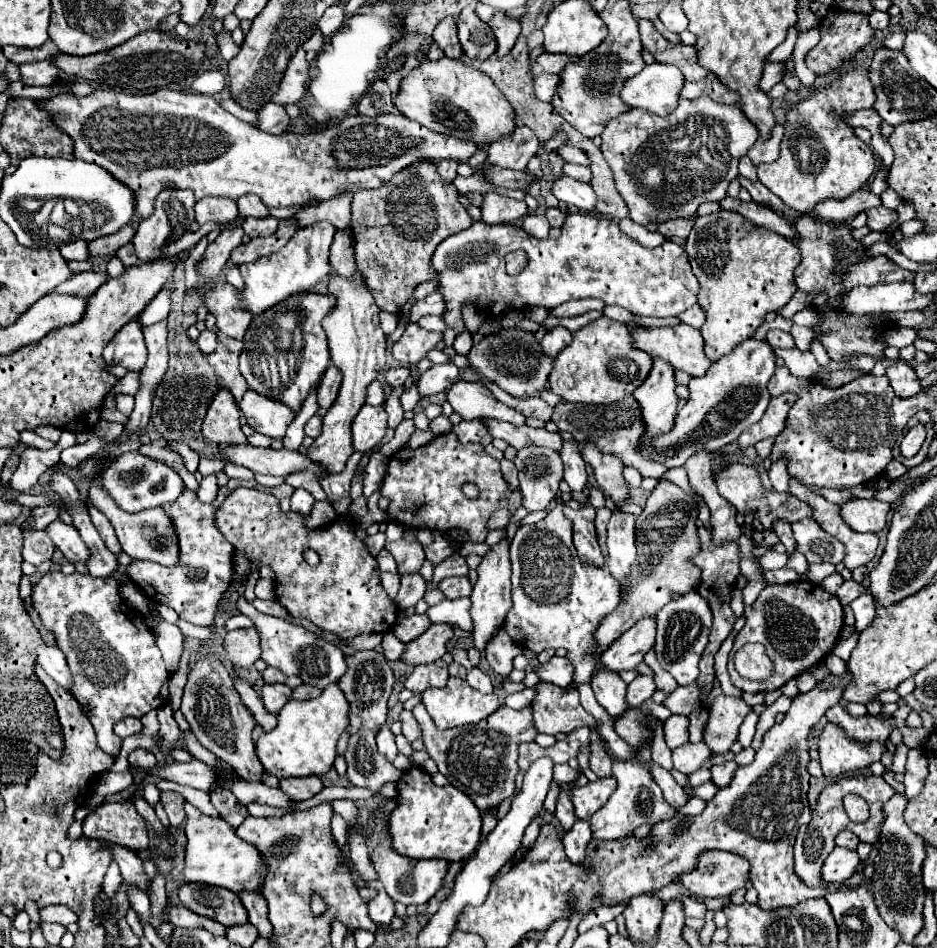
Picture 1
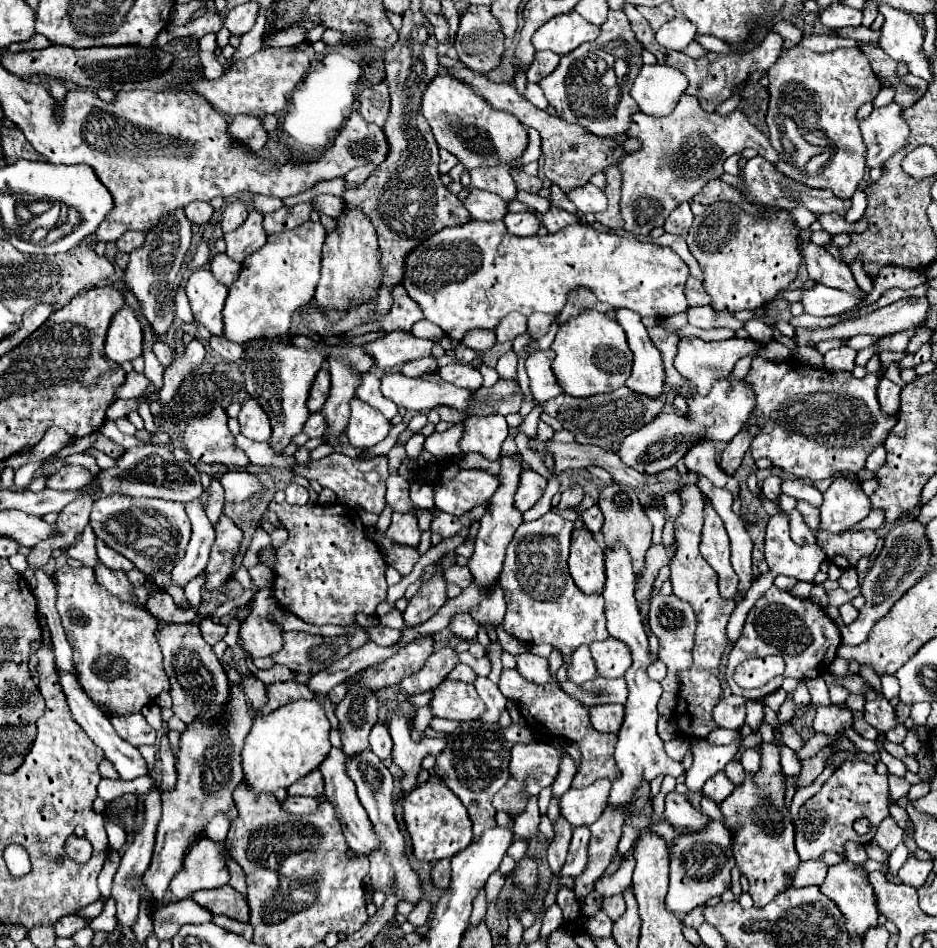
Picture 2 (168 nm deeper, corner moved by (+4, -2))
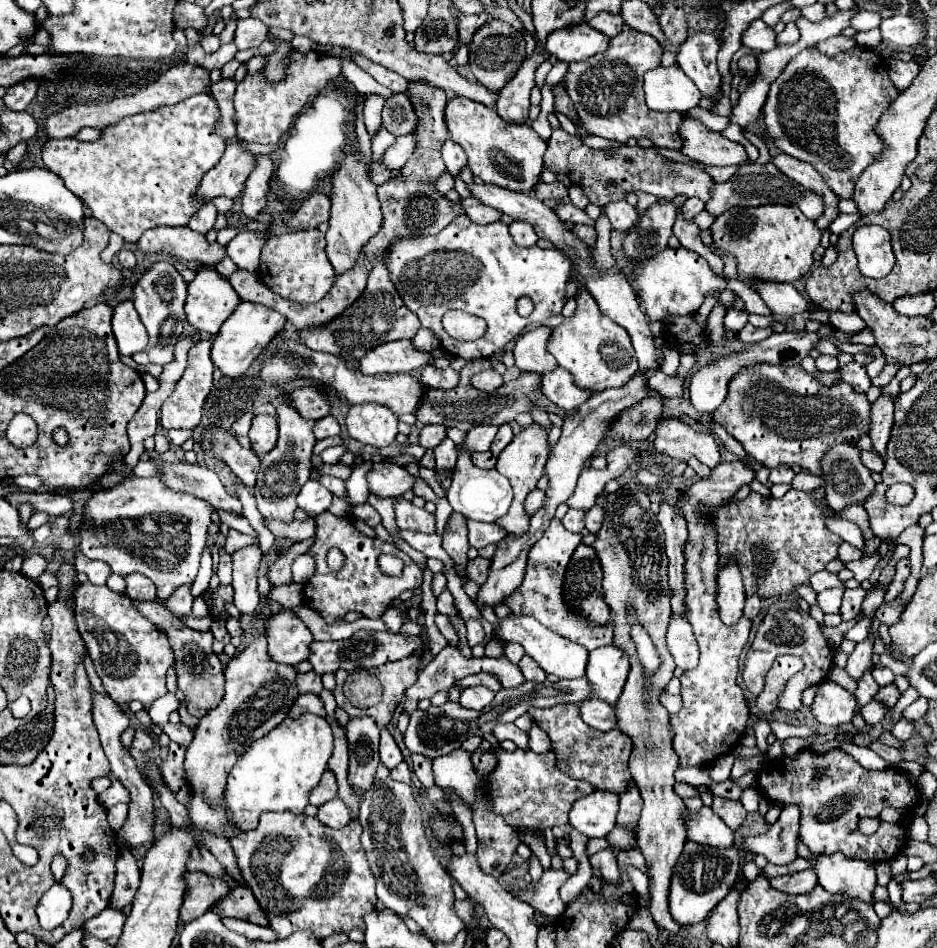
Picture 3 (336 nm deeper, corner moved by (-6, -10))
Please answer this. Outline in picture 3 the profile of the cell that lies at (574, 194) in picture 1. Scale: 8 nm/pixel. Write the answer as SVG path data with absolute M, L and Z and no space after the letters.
M615 201L603 207L603 211L607 213L607 217L611 219L611 225L615 231L621 233L631 233L631 229L635 229L639 225L639 213L635 211L633 205L629 205L627 201Z

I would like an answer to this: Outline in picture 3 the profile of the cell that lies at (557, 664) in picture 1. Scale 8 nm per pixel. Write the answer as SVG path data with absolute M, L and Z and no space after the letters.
M523 655L523 659L517 663L519 665L519 669L523 671L523 675L525 675L525 679L527 681L535 681L535 683L541 683L541 681L545 681L547 679L547 673L529 657L529 655Z

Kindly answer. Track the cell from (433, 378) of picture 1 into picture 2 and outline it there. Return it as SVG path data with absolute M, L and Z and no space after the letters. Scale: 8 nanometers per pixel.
M447 365L447 367L441 367L437 371L437 375L441 379L445 379L457 387L465 387L465 389L477 389L483 383L481 373L471 365Z

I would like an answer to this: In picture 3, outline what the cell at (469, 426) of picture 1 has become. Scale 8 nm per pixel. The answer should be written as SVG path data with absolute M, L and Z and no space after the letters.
M509 425L499 427L499 433L497 433L497 437L495 437L493 445L491 445L491 453L497 457L497 455L511 443L511 439L513 439L513 431L511 431L511 427L509 427Z

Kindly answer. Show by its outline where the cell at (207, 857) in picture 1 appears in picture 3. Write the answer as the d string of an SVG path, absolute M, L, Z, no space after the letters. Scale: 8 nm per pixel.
M187 873L185 875L185 897L179 909L181 921L189 923L203 913L207 913L219 899L223 899L229 889L221 879L211 879L205 873Z

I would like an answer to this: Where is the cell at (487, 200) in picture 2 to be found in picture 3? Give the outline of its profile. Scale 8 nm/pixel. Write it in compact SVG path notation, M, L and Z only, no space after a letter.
M473 197L461 199L461 205L463 205L463 209L465 209L465 215L467 215L473 223L477 223L477 225L487 225L487 223L493 223L493 221L497 221L497 219L501 217L499 211L495 211L495 209L483 205L483 203L479 203L479 201L473 199Z

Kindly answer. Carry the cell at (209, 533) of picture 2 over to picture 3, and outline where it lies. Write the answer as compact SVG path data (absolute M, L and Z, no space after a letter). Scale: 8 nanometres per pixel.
M189 585L179 587L169 599L157 599L159 605L163 605L167 611L171 611L171 615L175 617L187 617L191 615L191 605L193 605L193 597L189 593Z

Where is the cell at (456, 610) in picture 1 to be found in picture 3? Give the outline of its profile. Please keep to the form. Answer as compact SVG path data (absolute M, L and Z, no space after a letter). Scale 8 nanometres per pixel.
M469 619L465 625L467 625L467 641L469 641L469 645L471 645L471 647L475 647L475 645L483 643L485 633L483 633L481 623L479 623L479 621L475 621L475 619Z

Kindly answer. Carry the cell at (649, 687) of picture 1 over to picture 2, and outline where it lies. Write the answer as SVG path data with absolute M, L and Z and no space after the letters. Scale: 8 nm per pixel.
M595 679L583 685L575 685L571 681L559 683L571 697L581 701L585 707L591 705L607 705L607 703L619 703L625 705L627 701L627 683L625 679Z

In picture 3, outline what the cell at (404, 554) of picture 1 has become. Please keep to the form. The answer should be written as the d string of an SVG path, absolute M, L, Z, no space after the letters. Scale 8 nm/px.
M395 497L395 519L397 527L413 529L421 533L435 533L435 515L423 507L415 507L411 501Z

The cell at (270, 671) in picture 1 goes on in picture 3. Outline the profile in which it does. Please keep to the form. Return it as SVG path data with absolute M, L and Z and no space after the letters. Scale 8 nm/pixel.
M315 671L299 673L297 675L297 687L299 687L299 693L315 693L315 695L319 695L321 689L323 689L321 675L315 675Z

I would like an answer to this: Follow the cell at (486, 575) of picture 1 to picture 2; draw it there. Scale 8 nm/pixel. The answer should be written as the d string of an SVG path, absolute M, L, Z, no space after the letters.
M499 457L499 463L501 463L501 471L499 471L501 487L497 489L497 493L489 501L487 513L479 521L481 527L479 527L477 537L475 537L475 553L467 561L467 567L469 567L471 575L473 575L473 581L479 587L483 587L485 591L491 591L497 585L499 573L501 573L501 567L503 567L503 559L505 559L505 549L511 543L515 529L521 525L521 513L513 507L513 495L515 495L515 489L519 485L521 465L513 457Z

